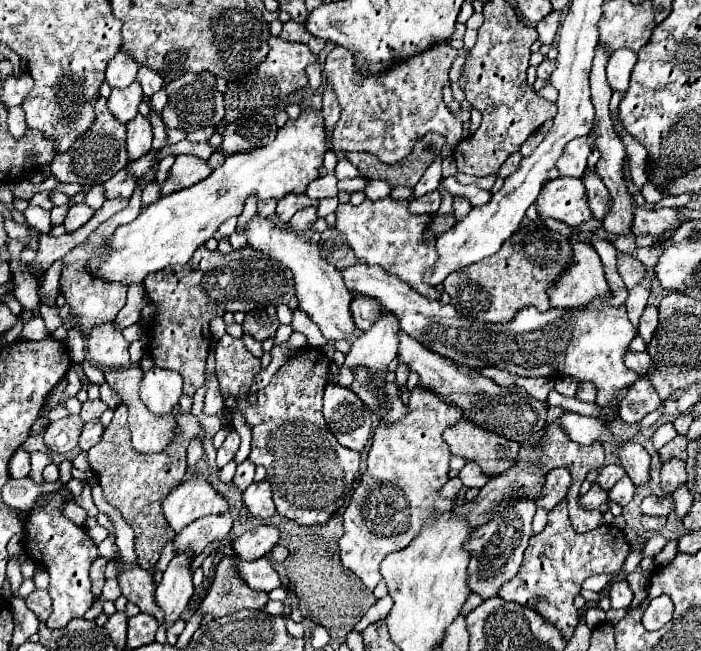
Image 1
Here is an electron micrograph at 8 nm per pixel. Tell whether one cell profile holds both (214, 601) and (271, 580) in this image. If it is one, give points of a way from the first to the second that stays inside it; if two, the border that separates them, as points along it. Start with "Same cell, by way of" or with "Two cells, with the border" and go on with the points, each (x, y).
Two cells, with the border (238, 561), (236, 569), (239, 576), (245, 581), (245, 584), (253, 588), (253, 590), (262, 590), (268, 593)

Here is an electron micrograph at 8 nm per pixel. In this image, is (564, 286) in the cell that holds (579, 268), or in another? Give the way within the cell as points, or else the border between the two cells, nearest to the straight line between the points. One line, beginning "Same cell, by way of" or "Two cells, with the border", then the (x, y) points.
Same cell, by way of (575, 279)

